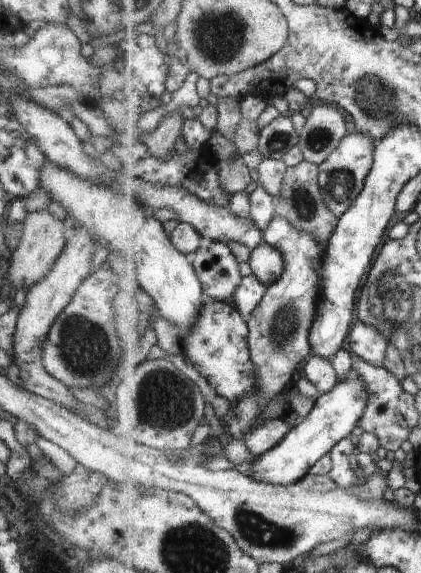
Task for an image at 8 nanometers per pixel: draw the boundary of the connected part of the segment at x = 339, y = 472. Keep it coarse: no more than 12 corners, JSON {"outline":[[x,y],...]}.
{"outline":[[350,436],[329,454],[330,475],[340,488],[356,487],[366,479],[359,474]]}

